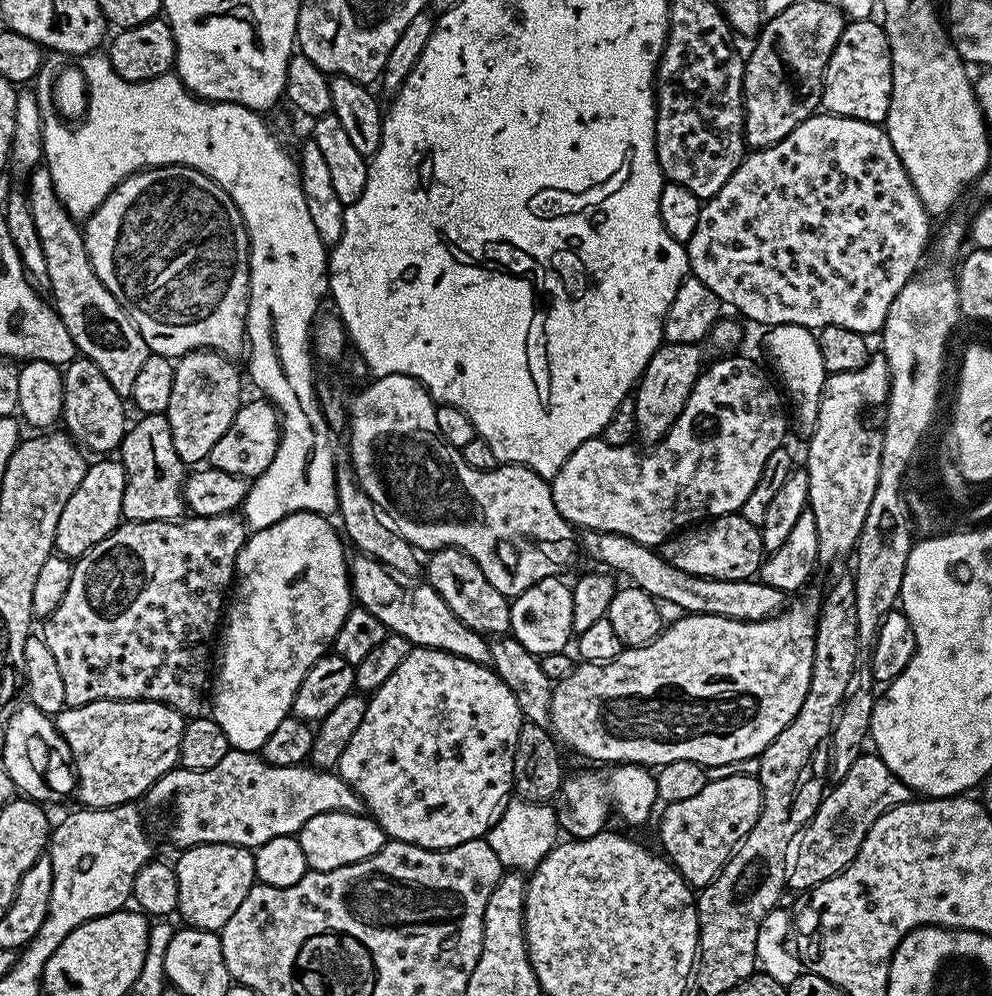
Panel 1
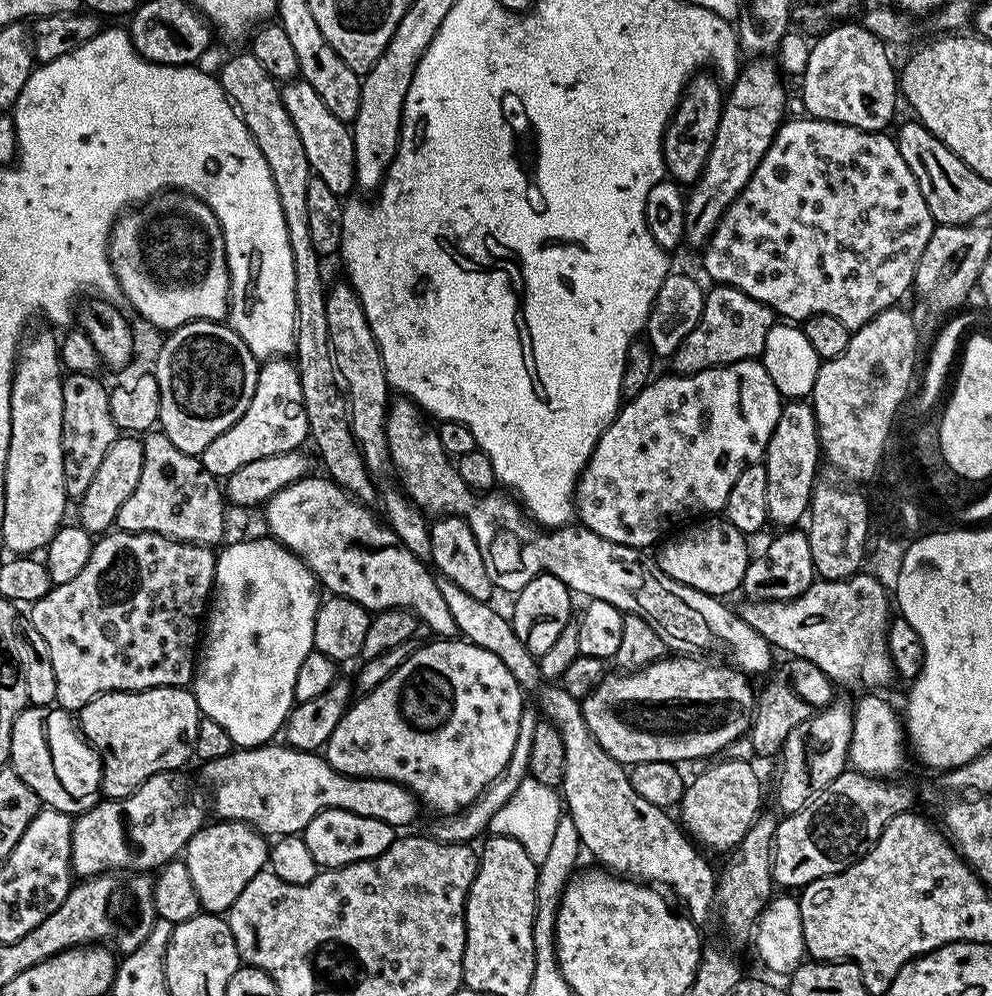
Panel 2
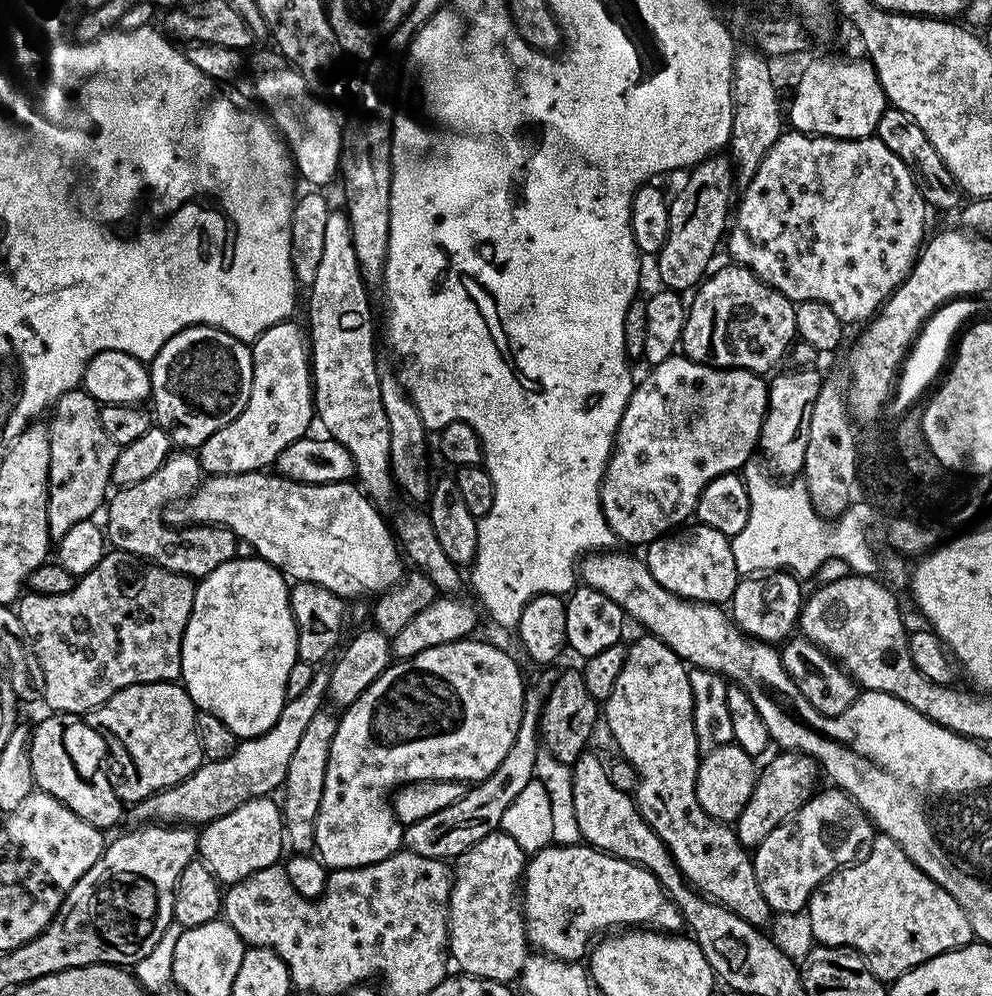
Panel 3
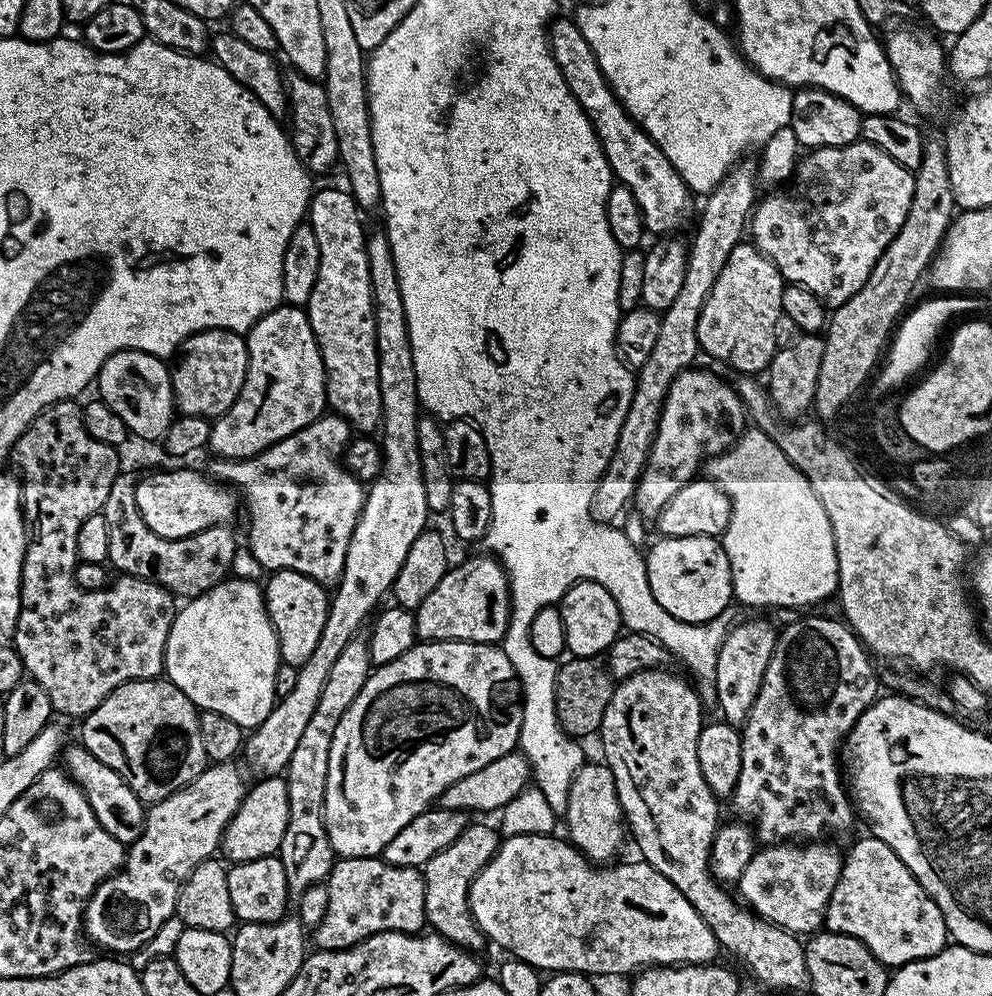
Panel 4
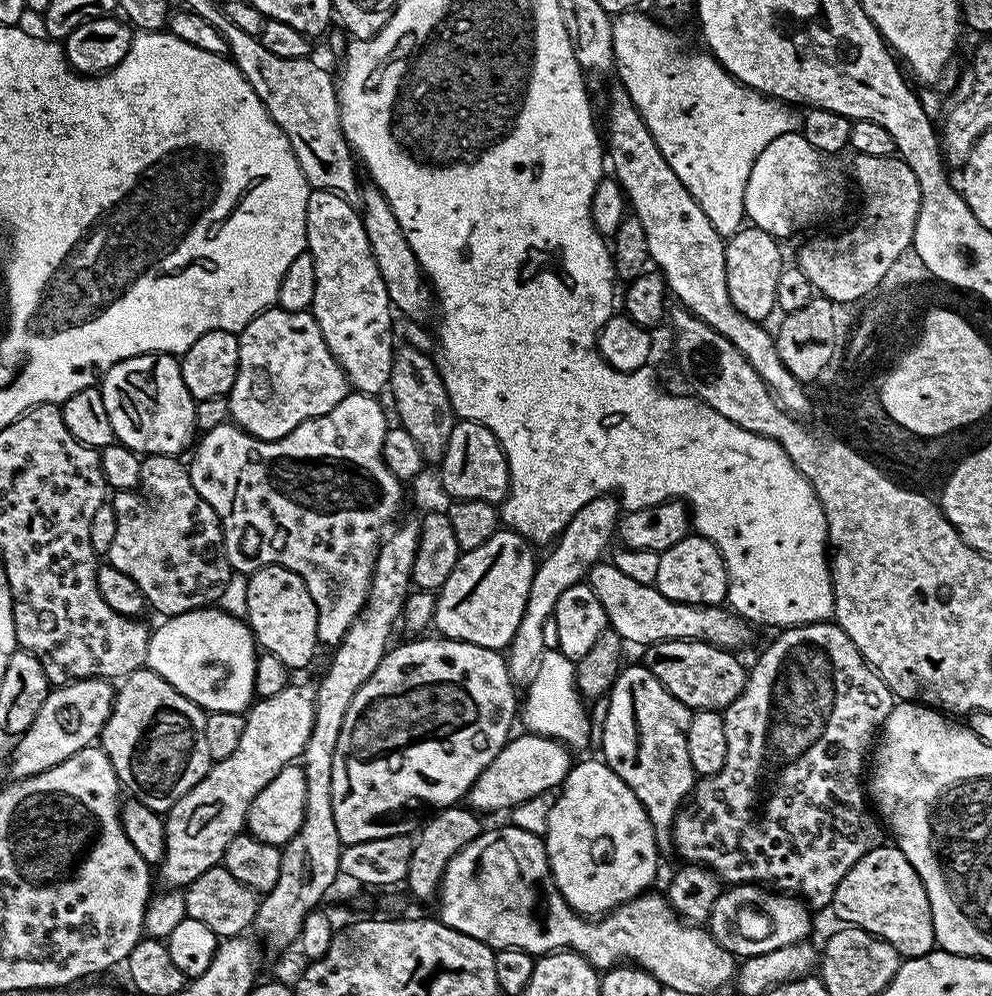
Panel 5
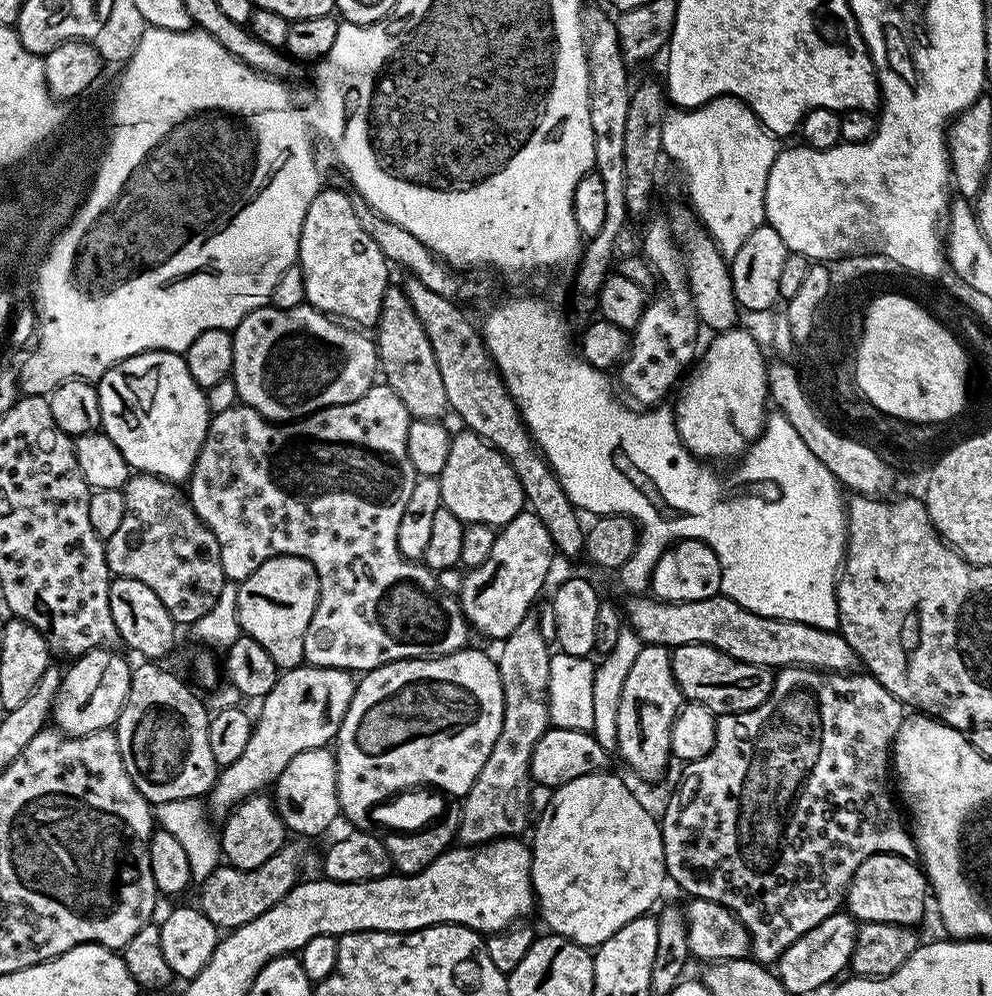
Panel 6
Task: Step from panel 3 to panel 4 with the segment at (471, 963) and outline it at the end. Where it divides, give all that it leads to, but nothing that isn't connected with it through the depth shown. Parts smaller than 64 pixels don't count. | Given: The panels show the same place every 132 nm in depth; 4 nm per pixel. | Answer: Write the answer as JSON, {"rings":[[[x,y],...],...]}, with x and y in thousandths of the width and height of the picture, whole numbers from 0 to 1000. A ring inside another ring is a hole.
{"rings":[[[473,826],[472,831],[466,833],[458,845],[454,845],[454,849],[442,853],[442,857],[438,857],[438,861],[433,861],[433,865],[429,865],[425,872],[429,894],[427,923],[430,931],[439,939],[449,940],[454,947],[464,952],[481,954],[490,948],[488,935],[480,929],[474,918],[472,894],[486,869],[490,869],[504,851],[505,836],[497,828],[496,831],[492,827]]]}

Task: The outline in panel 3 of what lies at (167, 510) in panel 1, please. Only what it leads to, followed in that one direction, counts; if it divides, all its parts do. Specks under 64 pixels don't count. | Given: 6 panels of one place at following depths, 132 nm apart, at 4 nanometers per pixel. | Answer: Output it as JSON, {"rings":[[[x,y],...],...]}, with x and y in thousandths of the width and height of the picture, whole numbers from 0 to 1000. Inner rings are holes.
{"rings":[[[177,452],[155,472],[146,482],[130,486],[112,495],[108,503],[109,526],[107,542],[114,551],[139,558],[144,563],[157,566],[172,574],[184,578],[204,580],[224,564],[239,561],[240,543],[231,530],[222,530],[219,526],[196,526],[193,528],[174,528],[165,522],[165,510],[174,502],[184,502],[197,492],[204,481],[201,461],[193,453]]]}

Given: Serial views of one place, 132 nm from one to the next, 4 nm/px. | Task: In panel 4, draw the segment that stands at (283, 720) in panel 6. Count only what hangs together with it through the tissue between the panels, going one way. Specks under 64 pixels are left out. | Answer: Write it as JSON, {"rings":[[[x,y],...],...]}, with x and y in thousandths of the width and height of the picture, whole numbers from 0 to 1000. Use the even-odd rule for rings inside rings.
{"rings":[[[231,765],[207,770],[206,775],[200,777],[200,781],[196,781],[186,791],[180,791],[148,812],[145,835],[128,852],[124,871],[98,890],[85,912],[85,938],[98,953],[110,952],[113,958],[135,957],[151,946],[163,933],[163,928],[175,920],[182,888],[196,873],[196,869],[219,858],[228,829],[246,803],[248,786],[238,769]]]}

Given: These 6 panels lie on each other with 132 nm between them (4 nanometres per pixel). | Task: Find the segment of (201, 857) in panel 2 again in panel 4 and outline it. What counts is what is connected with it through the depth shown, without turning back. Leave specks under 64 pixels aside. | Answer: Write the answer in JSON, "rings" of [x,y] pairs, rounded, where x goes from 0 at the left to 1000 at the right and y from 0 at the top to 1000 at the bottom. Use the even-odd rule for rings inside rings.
{"rings":[[[268,779],[257,784],[259,787],[249,792],[246,803],[240,809],[236,821],[228,829],[222,843],[222,851],[227,864],[234,867],[256,865],[256,861],[277,859],[284,849],[284,837],[288,837],[288,825],[292,821],[290,785],[282,779]]]}

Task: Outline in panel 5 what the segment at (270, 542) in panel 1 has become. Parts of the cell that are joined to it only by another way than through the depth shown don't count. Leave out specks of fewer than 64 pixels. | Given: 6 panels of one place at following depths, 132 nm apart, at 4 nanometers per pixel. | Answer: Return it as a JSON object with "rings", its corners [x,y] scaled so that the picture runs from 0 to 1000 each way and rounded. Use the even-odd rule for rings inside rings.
{"rings":[[[211,608],[160,624],[149,640],[148,670],[167,681],[179,697],[192,701],[207,716],[246,715],[255,706],[260,648],[243,619],[234,618],[221,608]]]}

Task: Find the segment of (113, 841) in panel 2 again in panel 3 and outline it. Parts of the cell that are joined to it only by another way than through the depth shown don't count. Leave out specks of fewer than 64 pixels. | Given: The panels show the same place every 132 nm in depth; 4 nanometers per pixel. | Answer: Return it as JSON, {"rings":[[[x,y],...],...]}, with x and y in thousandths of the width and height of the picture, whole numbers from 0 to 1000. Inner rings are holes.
{"rings":[[[316,674],[313,689],[308,689],[308,694],[300,697],[300,701],[286,704],[286,712],[280,725],[276,725],[276,729],[272,729],[268,737],[243,742],[238,748],[236,757],[232,757],[232,761],[203,766],[202,770],[196,773],[196,777],[189,779],[183,785],[170,791],[163,791],[160,795],[154,795],[146,803],[140,803],[138,807],[132,808],[131,815],[134,821],[137,825],[160,825],[170,829],[205,829],[214,823],[224,821],[224,817],[232,817],[232,813],[240,813],[244,805],[252,805],[257,799],[273,800],[274,794],[277,791],[279,794],[285,788],[288,773],[292,769],[292,760],[296,758],[296,752],[304,742],[304,736],[308,734],[309,727],[317,721],[317,717],[321,717],[328,710],[331,680],[330,674]]]}

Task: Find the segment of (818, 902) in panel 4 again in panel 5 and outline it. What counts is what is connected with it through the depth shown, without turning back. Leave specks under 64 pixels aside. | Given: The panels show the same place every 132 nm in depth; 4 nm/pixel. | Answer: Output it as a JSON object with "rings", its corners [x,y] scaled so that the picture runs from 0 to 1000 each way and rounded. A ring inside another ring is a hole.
{"rings":[[[740,888],[727,895],[712,931],[724,950],[743,962],[771,960],[780,954],[788,954],[788,950],[814,945],[819,936],[818,919],[815,909],[801,899],[765,888]]]}

